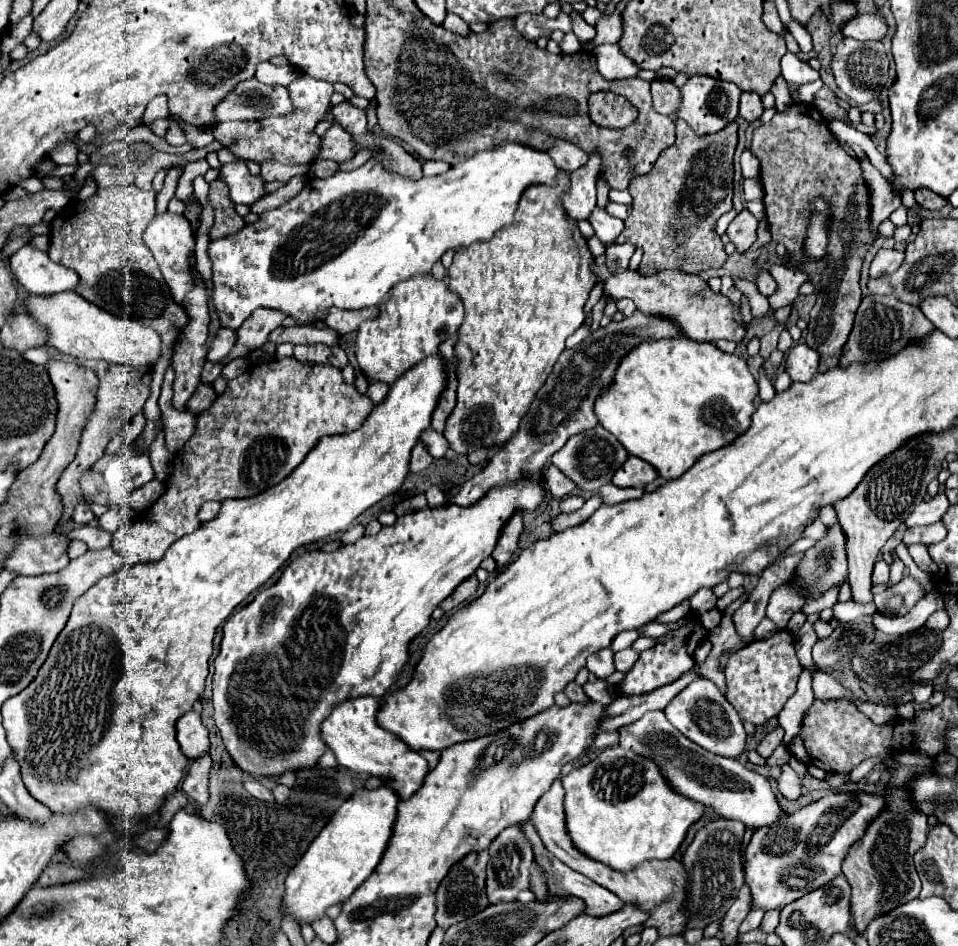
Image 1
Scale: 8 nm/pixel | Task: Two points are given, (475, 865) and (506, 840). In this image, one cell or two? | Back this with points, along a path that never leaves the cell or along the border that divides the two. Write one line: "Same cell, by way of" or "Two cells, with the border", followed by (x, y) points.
Two cells, with the border (488, 849), (490, 859), (486, 866), (487, 876), (485, 883), (485, 893), (487, 899), (490, 901), (490, 904)

